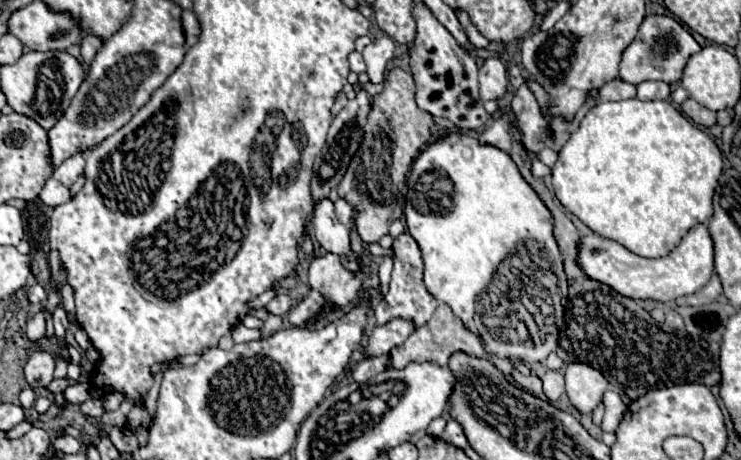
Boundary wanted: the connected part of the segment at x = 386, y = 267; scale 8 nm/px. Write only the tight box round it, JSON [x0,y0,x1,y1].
[379,257,393,295]

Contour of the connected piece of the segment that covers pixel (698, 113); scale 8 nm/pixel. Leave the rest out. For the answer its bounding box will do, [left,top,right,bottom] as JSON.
[681,99,717,127]

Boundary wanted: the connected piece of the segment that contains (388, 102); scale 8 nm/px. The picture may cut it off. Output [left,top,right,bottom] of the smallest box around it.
[339,67,431,243]

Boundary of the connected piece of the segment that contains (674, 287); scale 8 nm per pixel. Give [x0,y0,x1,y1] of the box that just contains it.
[577,225,713,303]

